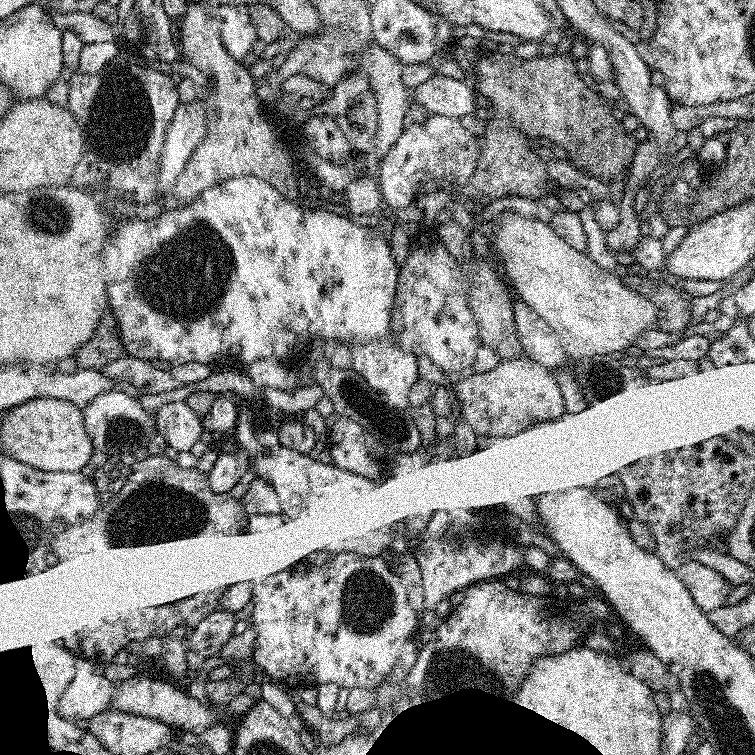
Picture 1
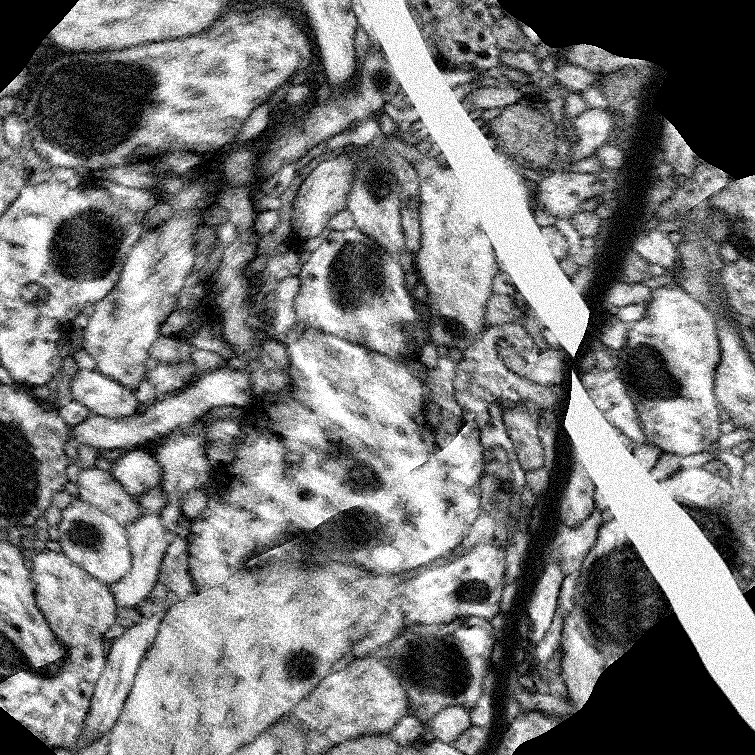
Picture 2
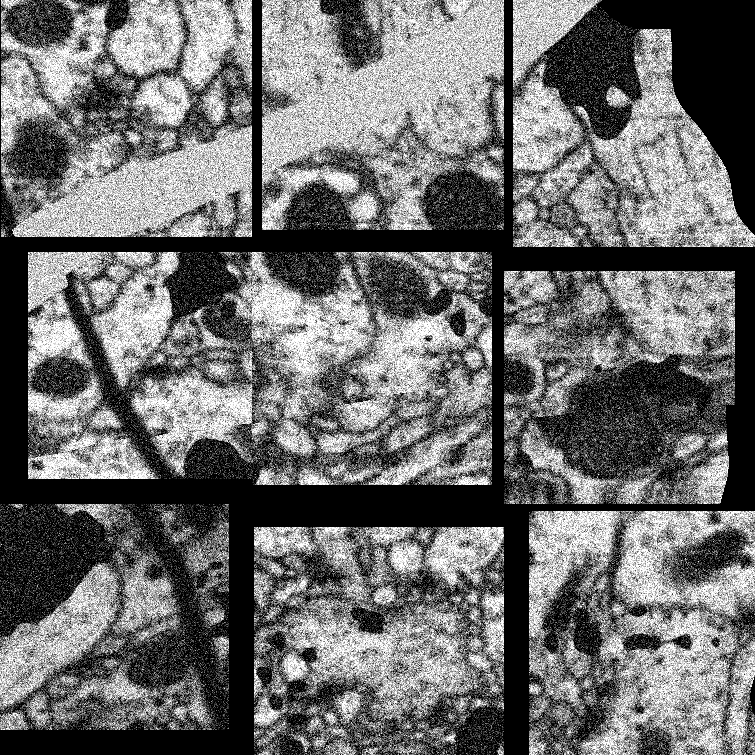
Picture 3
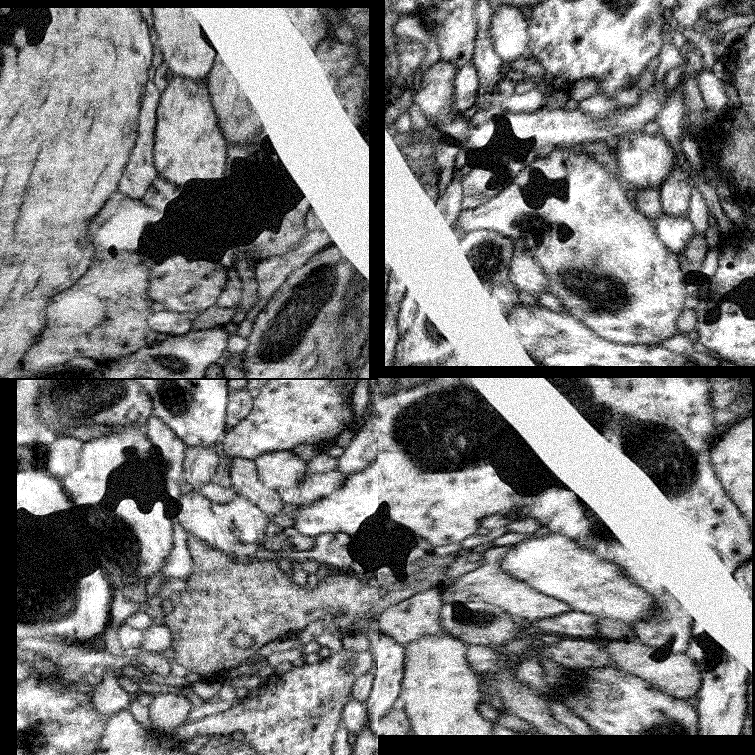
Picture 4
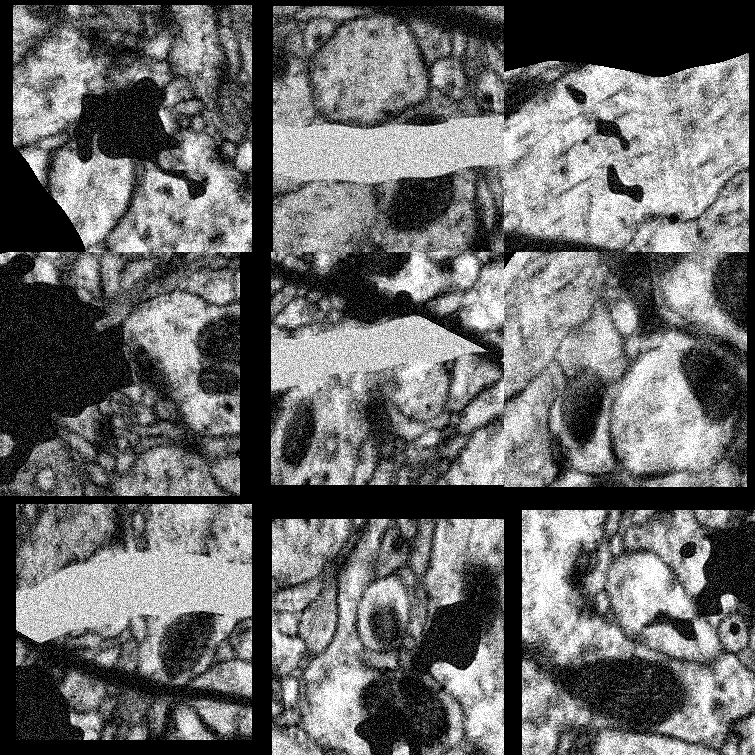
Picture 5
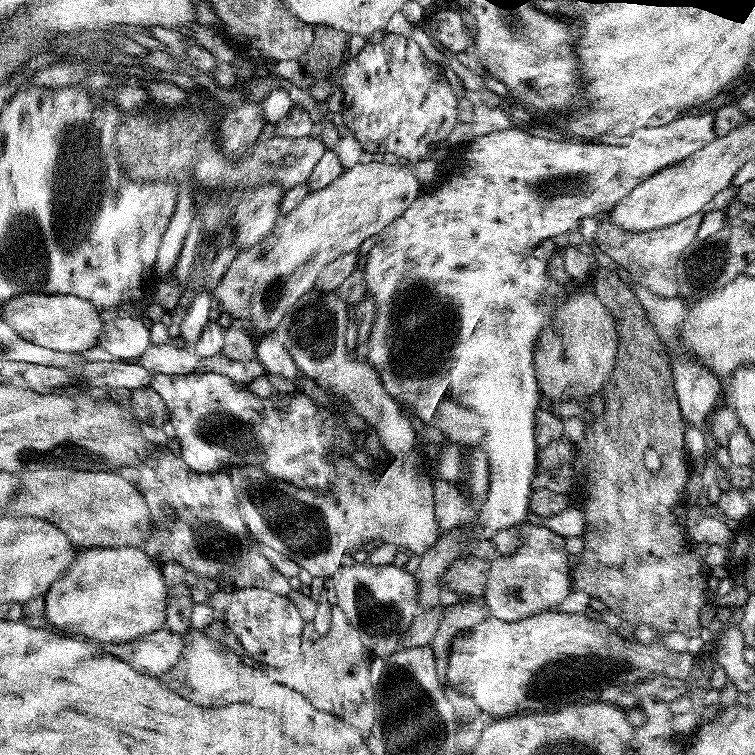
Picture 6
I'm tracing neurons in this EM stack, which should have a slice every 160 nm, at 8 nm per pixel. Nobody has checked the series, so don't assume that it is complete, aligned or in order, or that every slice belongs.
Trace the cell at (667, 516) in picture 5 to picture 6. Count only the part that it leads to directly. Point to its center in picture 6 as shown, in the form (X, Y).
(650, 253)

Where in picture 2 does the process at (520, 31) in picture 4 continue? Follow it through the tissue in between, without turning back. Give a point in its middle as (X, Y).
(95, 543)

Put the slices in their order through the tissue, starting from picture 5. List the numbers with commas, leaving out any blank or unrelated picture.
5, 4, 6, 3, 1, 2

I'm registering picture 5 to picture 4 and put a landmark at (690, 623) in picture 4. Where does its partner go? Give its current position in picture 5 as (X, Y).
(750, 717)

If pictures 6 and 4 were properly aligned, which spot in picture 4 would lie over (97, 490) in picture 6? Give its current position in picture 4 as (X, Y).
(246, 105)

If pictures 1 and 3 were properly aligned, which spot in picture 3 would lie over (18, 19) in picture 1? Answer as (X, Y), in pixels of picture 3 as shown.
(581, 130)

